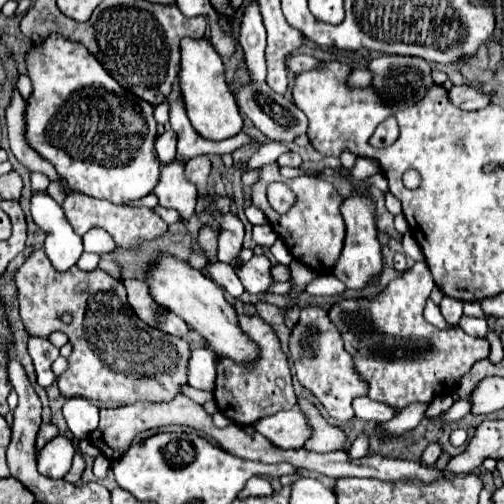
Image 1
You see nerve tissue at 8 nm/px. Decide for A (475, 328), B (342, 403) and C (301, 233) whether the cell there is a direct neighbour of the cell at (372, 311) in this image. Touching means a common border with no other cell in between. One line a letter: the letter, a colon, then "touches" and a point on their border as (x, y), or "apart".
A: touches (470, 335)
B: touches (348, 352)
C: apart

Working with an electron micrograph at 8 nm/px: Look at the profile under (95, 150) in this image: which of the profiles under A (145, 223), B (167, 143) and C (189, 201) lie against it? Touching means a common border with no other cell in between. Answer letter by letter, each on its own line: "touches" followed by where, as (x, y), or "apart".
A: touches (96, 197)
B: touches (155, 150)
C: touches (159, 179)

